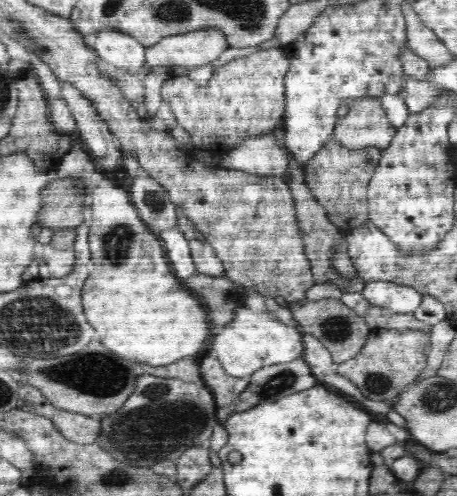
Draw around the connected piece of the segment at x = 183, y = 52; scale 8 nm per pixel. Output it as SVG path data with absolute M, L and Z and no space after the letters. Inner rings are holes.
M213 29L167 36L161 38L155 45L145 48L145 63L138 76L144 85L146 76L155 67L169 67L171 69L173 67L196 68L215 61L227 48L229 47L226 43L226 37L222 35L222 32Z

